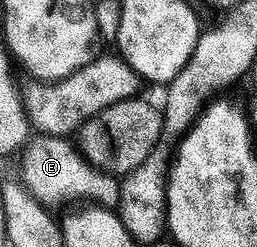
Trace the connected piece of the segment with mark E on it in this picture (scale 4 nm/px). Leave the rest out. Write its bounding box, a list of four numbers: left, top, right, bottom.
[22,135,119,207]

